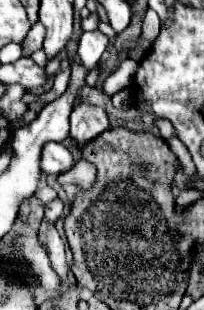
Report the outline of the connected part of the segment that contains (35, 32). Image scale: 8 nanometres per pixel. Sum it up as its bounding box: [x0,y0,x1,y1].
[22,22,46,56]

